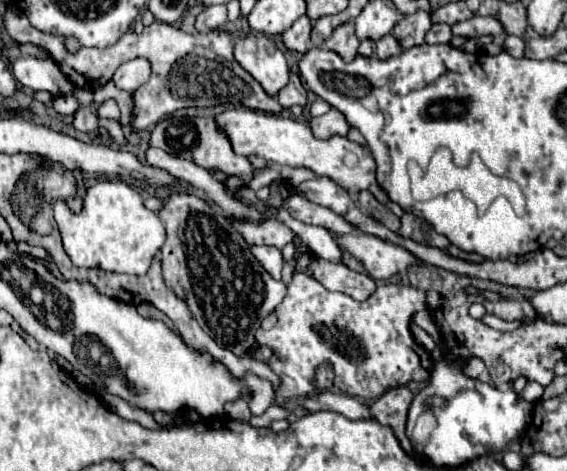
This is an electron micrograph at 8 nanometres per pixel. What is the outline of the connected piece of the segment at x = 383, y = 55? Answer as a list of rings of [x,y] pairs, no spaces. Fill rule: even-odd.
[[[386,35],[382,37],[378,43],[376,43],[376,53],[380,59],[388,59],[388,57],[394,57],[394,55],[400,55],[402,53],[402,47],[400,43],[392,37],[392,35]]]

